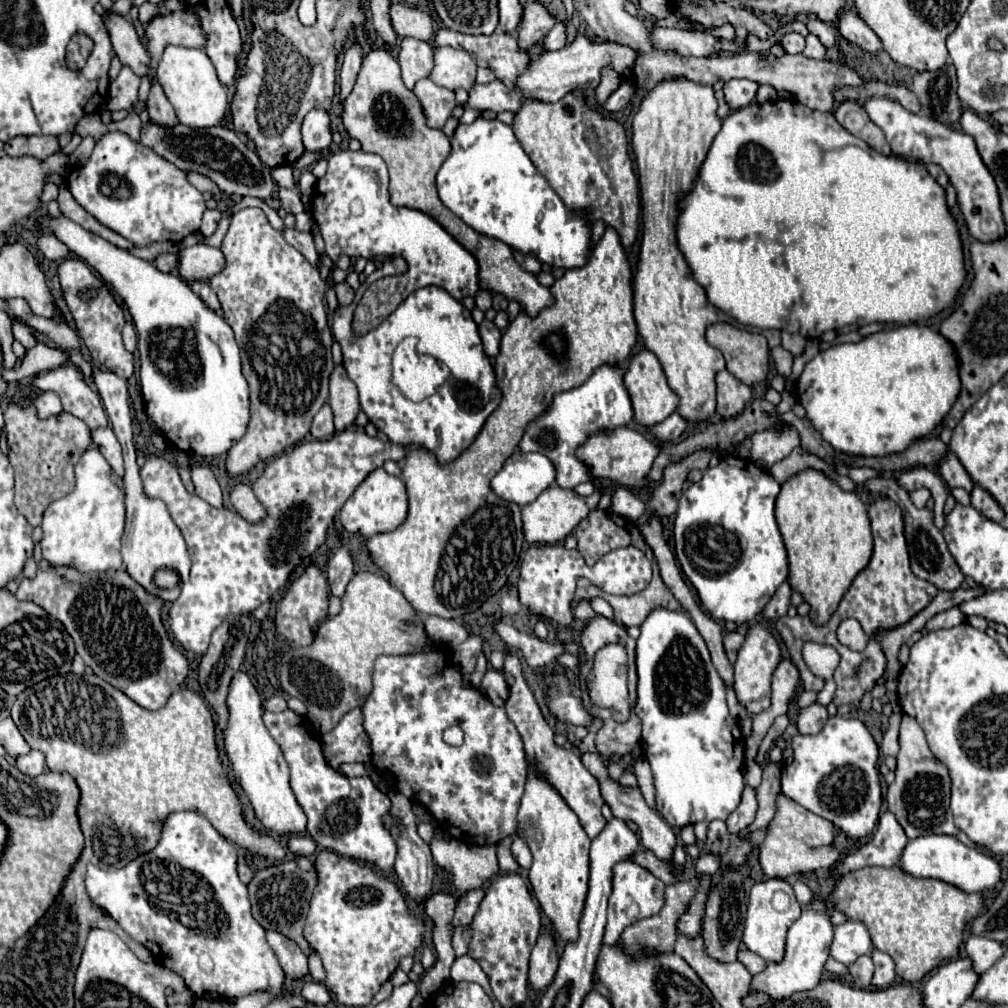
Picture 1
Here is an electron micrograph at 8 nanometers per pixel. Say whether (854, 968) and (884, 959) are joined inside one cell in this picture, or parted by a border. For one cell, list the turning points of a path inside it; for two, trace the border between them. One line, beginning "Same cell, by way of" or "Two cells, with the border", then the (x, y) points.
Two cells, with the border (871, 955), (872, 962), (875, 966), (875, 970), (871, 981), (872, 988)

